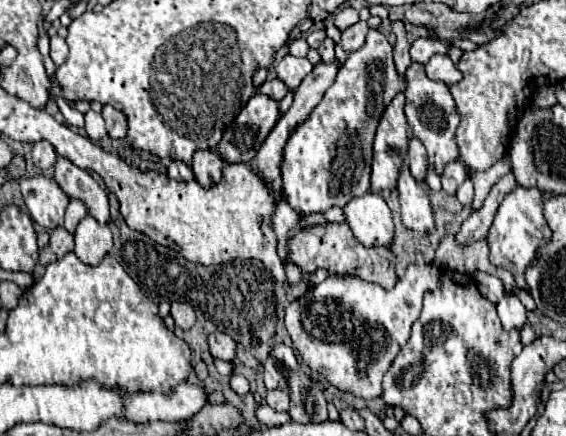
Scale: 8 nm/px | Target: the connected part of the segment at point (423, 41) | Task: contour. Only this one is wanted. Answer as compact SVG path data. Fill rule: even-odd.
M417 38L411 44L411 60L425 64L433 54L449 54L451 44L445 40L431 40L431 38Z

